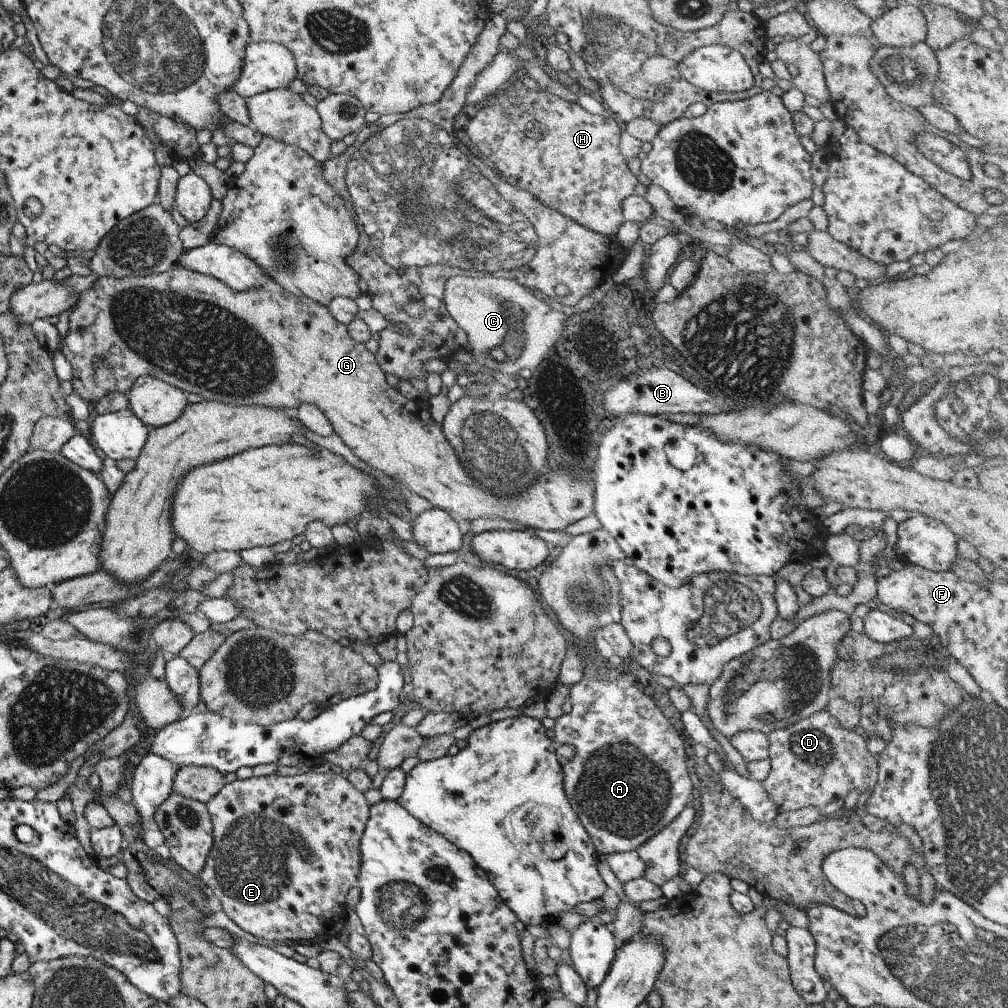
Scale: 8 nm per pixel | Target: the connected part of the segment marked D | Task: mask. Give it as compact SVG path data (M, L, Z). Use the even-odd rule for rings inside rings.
M826 710L815 712L791 726L777 728L766 734L766 738L770 770L767 776L759 781L759 786L779 813L795 812L807 806L813 806L821 817L835 817L840 814L843 798L850 790L861 793L873 790L877 784L878 758L867 750L866 739L856 734L853 729L843 728Z

